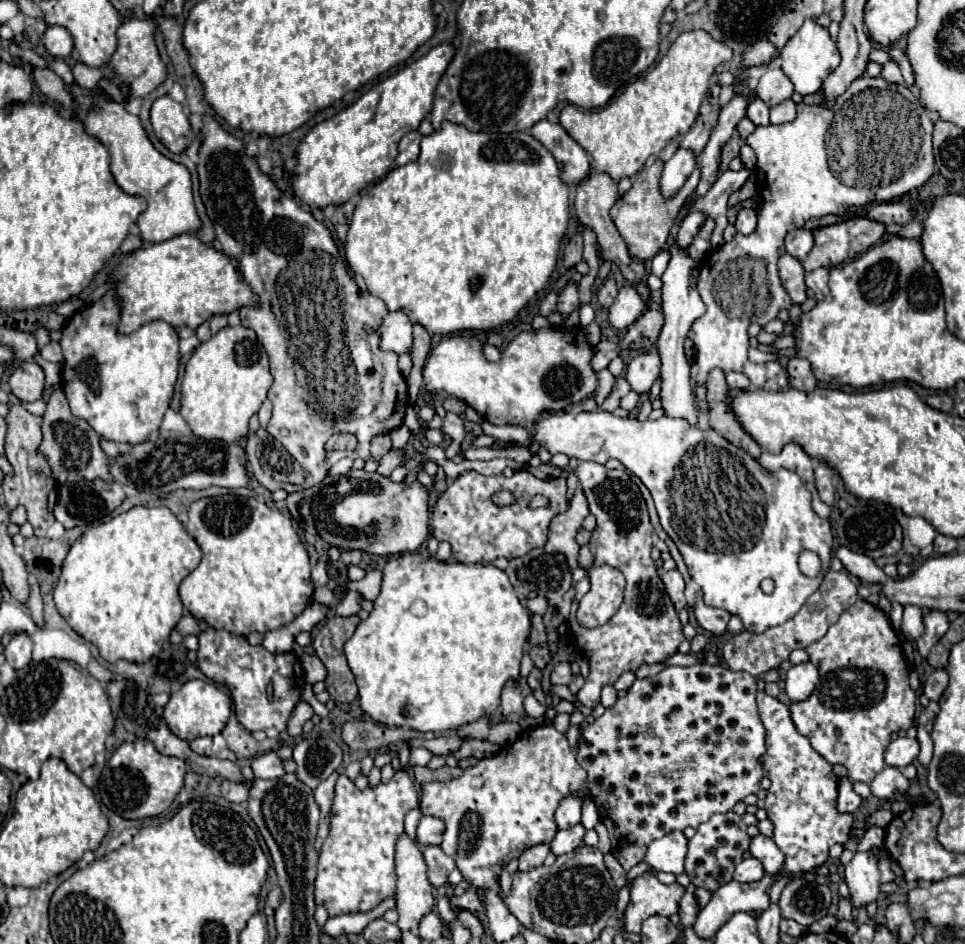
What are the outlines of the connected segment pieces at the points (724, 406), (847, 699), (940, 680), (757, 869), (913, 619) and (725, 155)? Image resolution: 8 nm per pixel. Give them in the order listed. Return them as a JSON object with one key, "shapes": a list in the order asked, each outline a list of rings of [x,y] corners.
{"shapes":[[[[714,368],[708,374],[704,388],[706,388],[706,400],[708,400],[708,412],[706,412],[708,426],[718,434],[722,434],[730,444],[746,450],[752,458],[758,460],[762,454],[762,448],[740,428],[734,414],[730,412],[728,384],[724,380],[724,372],[720,372],[720,368]]],[[[856,600],[850,608],[846,608],[838,622],[832,624],[826,636],[806,648],[810,654],[810,662],[818,668],[822,688],[818,688],[810,698],[788,704],[792,712],[792,720],[802,736],[806,736],[812,748],[826,758],[830,764],[844,764],[848,768],[848,778],[852,782],[862,780],[870,784],[876,774],[884,770],[884,750],[890,744],[892,732],[908,730],[914,726],[916,712],[916,692],[908,684],[908,668],[902,658],[900,638],[892,630],[888,616],[872,606],[866,600]]],[[[934,670],[934,672],[928,676],[926,684],[924,684],[924,694],[926,694],[930,700],[938,702],[940,696],[942,696],[942,692],[946,690],[946,686],[948,686],[948,672],[946,672],[946,670]]],[[[756,858],[742,860],[734,870],[734,880],[738,882],[758,882],[762,876],[764,876],[764,868]]],[[[904,606],[904,620],[902,620],[902,634],[906,636],[906,640],[914,642],[922,636],[924,632],[924,624],[922,624],[922,612],[916,606]]],[[[734,134],[734,136],[726,142],[726,146],[722,148],[722,172],[726,170],[726,166],[728,166],[728,162],[730,162],[732,158],[738,158],[738,154],[740,154],[740,144],[742,144],[740,136]]]]}

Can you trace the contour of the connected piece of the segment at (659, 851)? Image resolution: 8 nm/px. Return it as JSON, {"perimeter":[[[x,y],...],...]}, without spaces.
{"perimeter":[[[676,830],[668,832],[660,840],[654,840],[648,846],[644,862],[650,864],[658,872],[670,872],[674,876],[684,872],[684,858],[686,858],[686,836]]]}

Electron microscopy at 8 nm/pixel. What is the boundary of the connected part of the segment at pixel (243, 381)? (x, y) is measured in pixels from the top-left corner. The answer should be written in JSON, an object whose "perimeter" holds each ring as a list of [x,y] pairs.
{"perimeter":[[[226,326],[208,342],[202,342],[186,364],[182,380],[180,414],[188,422],[190,430],[206,440],[224,440],[228,444],[238,442],[248,434],[248,420],[258,412],[266,400],[266,392],[272,386],[272,374],[268,368],[268,354],[258,342],[256,334],[244,326]]]}

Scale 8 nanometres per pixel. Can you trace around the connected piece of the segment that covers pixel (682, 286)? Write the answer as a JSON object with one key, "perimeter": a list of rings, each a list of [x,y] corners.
{"perimeter":[[[670,244],[668,252],[670,252],[670,262],[662,276],[662,282],[664,282],[664,288],[662,288],[664,328],[660,330],[660,340],[658,340],[658,352],[662,358],[660,400],[662,400],[662,410],[666,416],[684,418],[692,426],[698,426],[698,406],[696,406],[696,396],[694,396],[694,388],[690,382],[690,364],[684,356],[684,340],[686,340],[686,334],[688,334],[692,322],[706,312],[706,306],[696,290],[696,272],[700,270],[700,266],[688,256],[688,250],[680,248],[678,244]]]}

